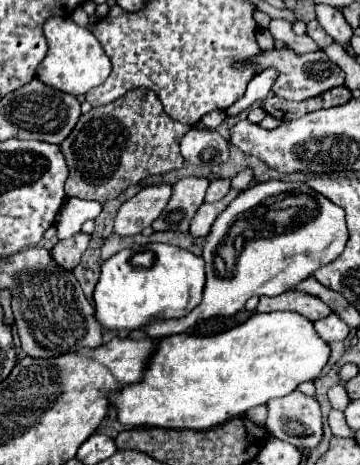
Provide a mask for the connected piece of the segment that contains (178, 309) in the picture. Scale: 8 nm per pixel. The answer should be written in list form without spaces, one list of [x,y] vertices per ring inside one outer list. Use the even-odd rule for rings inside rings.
[[[146,243],[146,245],[136,245],[130,249],[124,249],[116,255],[112,255],[110,259],[106,259],[102,263],[102,271],[100,271],[100,279],[94,287],[94,315],[96,321],[104,327],[104,329],[114,329],[118,333],[118,337],[128,337],[130,331],[136,329],[144,329],[150,321],[156,319],[180,319],[184,315],[188,315],[202,299],[202,289],[204,289],[204,259],[192,255],[186,249],[174,247],[174,245],[166,245],[166,243]],[[138,253],[146,253],[150,263],[148,265],[136,265],[134,259]]]

